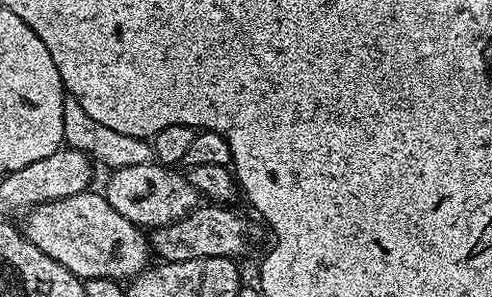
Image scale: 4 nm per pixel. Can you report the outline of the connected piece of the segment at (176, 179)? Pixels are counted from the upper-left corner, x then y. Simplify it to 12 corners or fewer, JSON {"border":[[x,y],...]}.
{"border":[[155,160],[109,173],[102,193],[135,226],[174,224],[202,202]]}

